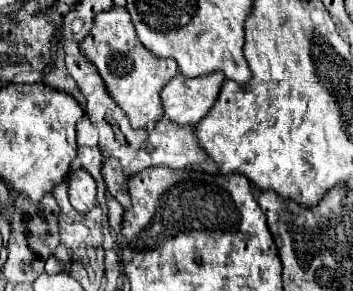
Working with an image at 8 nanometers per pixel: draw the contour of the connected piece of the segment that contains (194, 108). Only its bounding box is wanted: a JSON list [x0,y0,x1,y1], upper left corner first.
[160,71,224,127]

